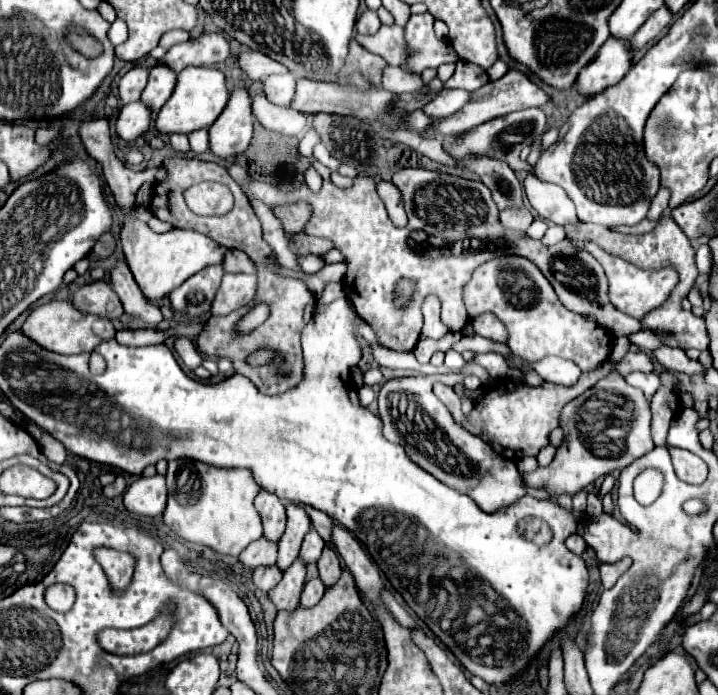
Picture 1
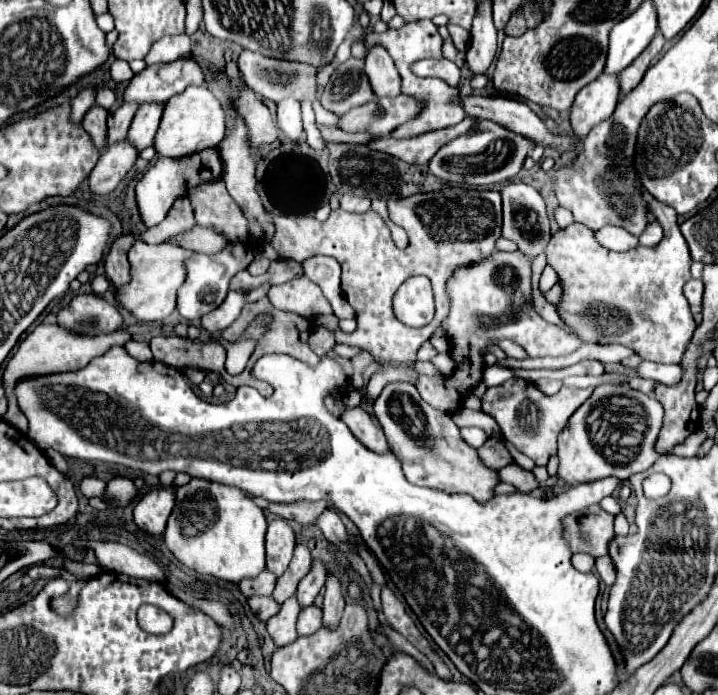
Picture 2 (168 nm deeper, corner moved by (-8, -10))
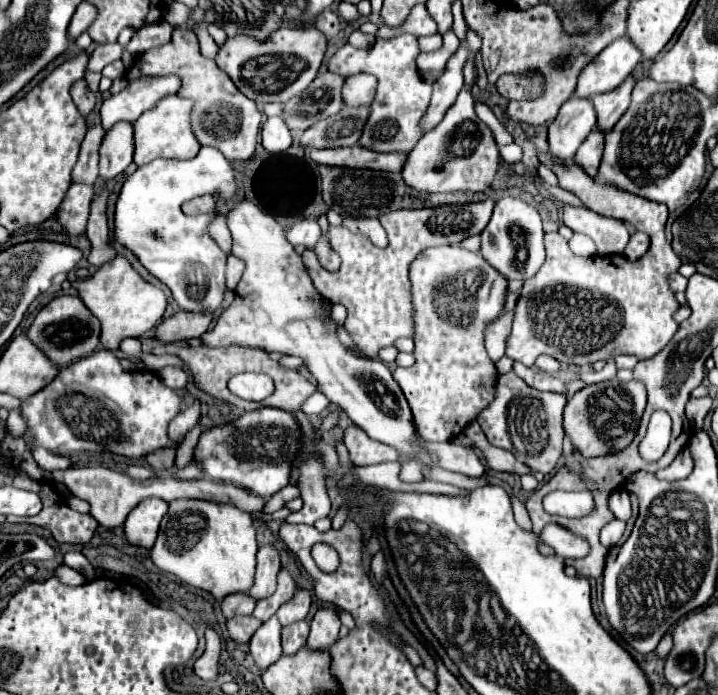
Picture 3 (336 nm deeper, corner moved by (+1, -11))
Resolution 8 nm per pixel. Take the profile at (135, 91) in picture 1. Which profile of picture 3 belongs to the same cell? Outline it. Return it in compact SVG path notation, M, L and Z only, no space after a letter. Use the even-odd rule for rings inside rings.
M94 125L88 129L82 147L80 157L72 169L72 183L96 183L98 179L98 141L102 141L102 127Z

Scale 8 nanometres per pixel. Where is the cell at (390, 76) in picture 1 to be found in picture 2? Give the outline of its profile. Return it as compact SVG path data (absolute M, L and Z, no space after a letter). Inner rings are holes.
M383 44L371 46L365 58L365 70L371 78L371 86L377 96L399 96L401 94L401 78L395 70L393 58L383 48Z

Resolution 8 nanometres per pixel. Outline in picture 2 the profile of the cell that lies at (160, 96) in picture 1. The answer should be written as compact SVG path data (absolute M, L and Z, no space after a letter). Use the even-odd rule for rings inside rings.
M145 102L139 106L127 134L127 138L131 138L131 142L139 146L139 152L145 150L147 146L153 146L153 138L161 122L163 108L165 108L165 102Z

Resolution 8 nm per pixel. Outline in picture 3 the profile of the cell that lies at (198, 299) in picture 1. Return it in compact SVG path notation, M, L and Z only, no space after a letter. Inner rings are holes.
M202 147L198 155L190 161L170 161L170 159L154 159L152 163L146 163L132 173L120 191L120 197L116 201L116 213L114 213L114 239L124 245L128 251L132 251L142 267L154 275L160 283L164 283L170 291L174 301L180 305L184 311L194 311L194 313L214 313L218 311L222 299L224 299L224 271L226 271L226 255L224 251L216 245L216 241L208 233L208 225L216 219L216 215L226 213L232 209L234 201L240 197L240 185L236 183L234 169L226 157L214 147ZM193 191L208 191L210 195L218 197L224 201L224 207L216 207L210 213L202 215L184 215L180 205L190 199Z

